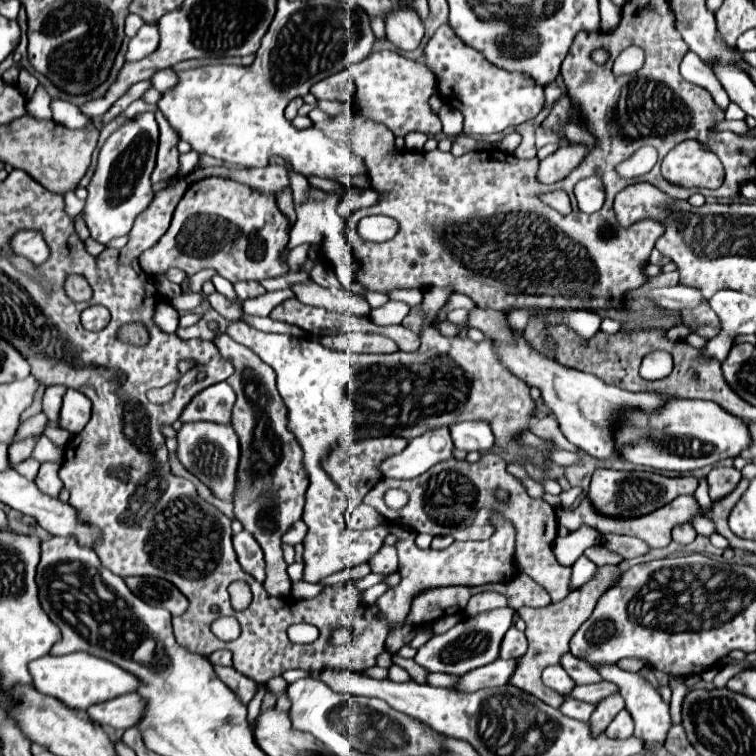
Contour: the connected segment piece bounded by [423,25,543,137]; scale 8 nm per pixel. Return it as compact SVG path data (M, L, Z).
M441 25L429 39L423 59L437 77L437 91L445 105L463 113L463 133L471 137L503 133L507 127L521 125L537 117L543 109L543 87L521 73L507 73L487 63L479 51L465 45L449 25Z

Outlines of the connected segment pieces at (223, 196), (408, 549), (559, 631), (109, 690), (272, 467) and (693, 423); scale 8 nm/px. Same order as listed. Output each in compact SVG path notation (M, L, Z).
M207 177L203 181L197 181L195 185L189 185L187 193L183 195L183 199L179 201L173 213L171 227L167 229L167 233L161 237L159 243L155 243L153 247L145 249L145 253L141 253L139 263L151 275L167 273L169 267L179 267L187 275L193 275L205 267L211 267L231 283L249 281L249 279L261 281L269 277L279 277L289 271L289 267L279 261L279 255L285 249L287 241L289 241L289 223L277 209L275 197L259 195L247 189L245 185L239 185L229 179Z
M389 523L389 533L397 537L397 551L399 551L399 575L401 581L395 587L389 587L379 599L379 619L389 625L387 635L387 651L397 653L403 645L407 645L415 635L417 627L407 623L407 615L411 611L413 599L427 591L447 585L485 585L485 583L505 583L511 581L517 575L515 565L515 539L513 531L505 525L497 525L495 533L485 541L455 541L447 549L435 551L435 549L419 549L415 545L415 531L405 531L401 525Z
M603 565L599 567L597 575L585 583L581 589L569 593L563 601L559 603L551 603L543 609L531 609L531 607L523 607L519 609L519 615L521 619L527 623L527 629L525 629L525 635L527 635L527 641L529 641L529 649L527 653L521 657L523 665L519 665L519 669L515 671L515 677L511 677L511 683L531 695L535 695L537 699L545 701L547 705L559 709L565 701L565 695L559 695L555 693L553 689L547 689L543 683L541 683L541 671L545 669L545 665L551 665L551 663L559 663L559 659L569 651L569 639L573 635L573 631L591 615L597 599L619 579L621 571L613 565Z
M69 653L69 655L47 655L31 661L31 675L35 677L35 689L43 695L51 695L65 703L69 709L87 711L91 705L121 697L125 693L135 693L143 683L133 673L121 669L119 665L105 661L89 653Z
M227 333L215 335L213 343L217 345L223 359L231 361L235 373L229 377L229 385L237 393L235 413L233 413L233 429L239 437L241 457L237 465L237 485L233 493L233 513L235 519L243 523L247 531L257 539L265 553L267 563L267 579L263 583L269 595L287 597L291 591L291 581L287 575L287 563L283 559L281 537L289 531L289 527L301 519L305 489L307 489L307 473L303 473L299 445L295 445L295 437L287 433L287 407L275 385L275 371L263 363L251 349L235 343Z
M675 399L663 407L663 413L631 413L631 417L623 417L615 443L625 461L657 471L685 473L741 455L741 451L751 447L751 433L743 419L727 413L713 401Z

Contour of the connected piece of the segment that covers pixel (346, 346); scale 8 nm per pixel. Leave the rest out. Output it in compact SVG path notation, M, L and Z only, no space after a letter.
M343 333L335 337L323 337L321 343L325 347L333 347L339 351L353 351L353 353L393 353L399 351L395 341L381 337L381 335L371 335L371 333Z

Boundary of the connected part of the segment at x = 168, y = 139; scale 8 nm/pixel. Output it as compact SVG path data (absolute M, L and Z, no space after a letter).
M155 111L155 117L157 117L157 123L159 123L159 129L161 129L161 135L159 135L159 153L157 153L157 167L151 175L151 181L153 183L159 183L163 179L169 179L177 173L177 167L179 167L179 151L177 151L177 133L167 125L167 119Z

